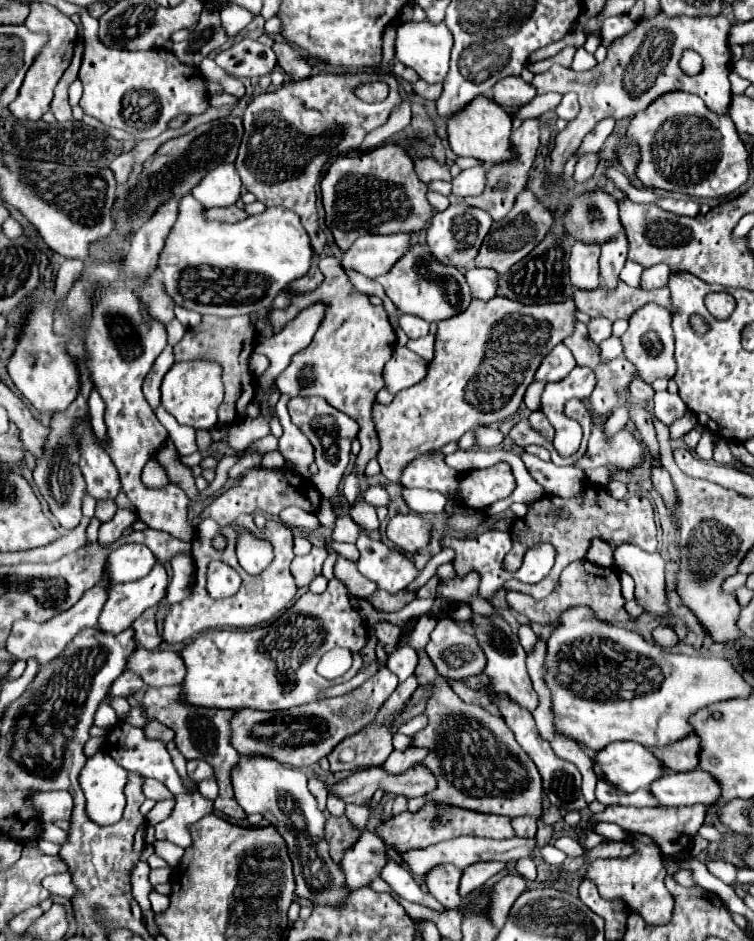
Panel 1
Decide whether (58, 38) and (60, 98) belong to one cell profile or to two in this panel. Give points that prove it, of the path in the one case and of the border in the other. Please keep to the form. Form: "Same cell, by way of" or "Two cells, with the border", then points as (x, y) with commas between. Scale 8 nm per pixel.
Two cells, with the border (50, 109), (55, 87), (63, 73), (67, 70), (67, 67), (71, 64), (74, 46), (80, 36)

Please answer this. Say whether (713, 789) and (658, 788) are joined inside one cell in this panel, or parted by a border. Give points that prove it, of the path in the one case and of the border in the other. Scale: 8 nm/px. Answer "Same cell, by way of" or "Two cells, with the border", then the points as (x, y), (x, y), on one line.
Same cell, by way of (687, 785)

